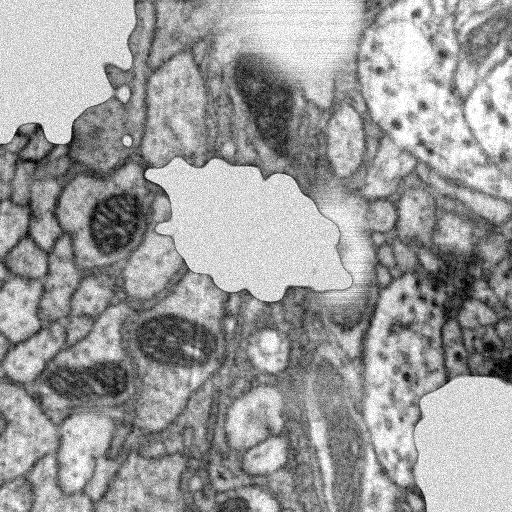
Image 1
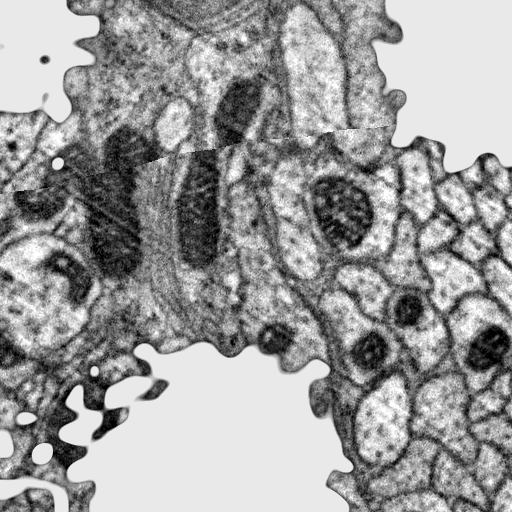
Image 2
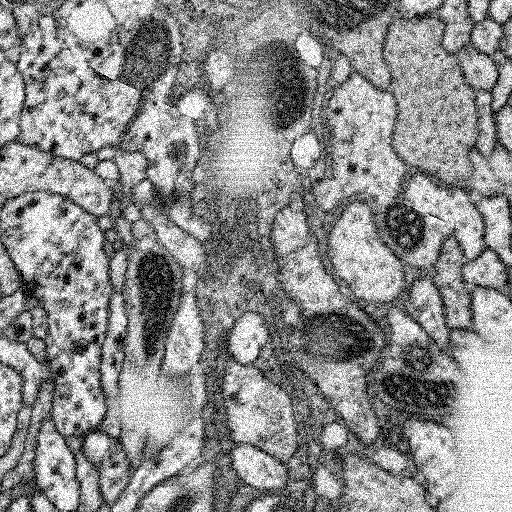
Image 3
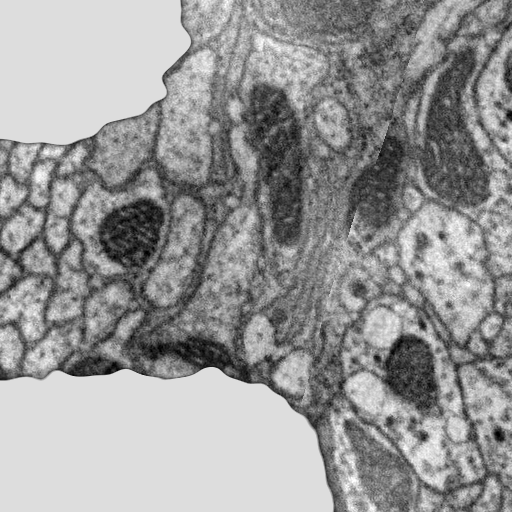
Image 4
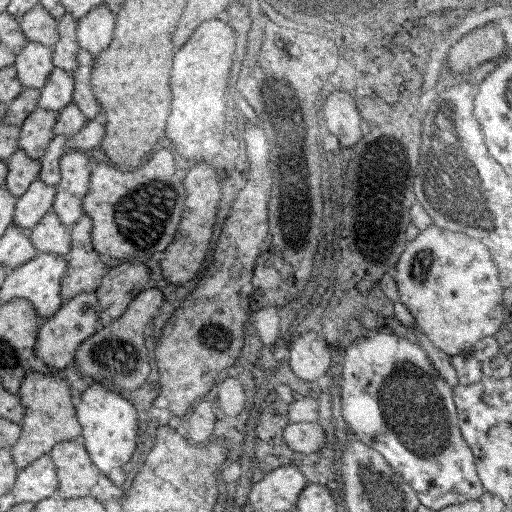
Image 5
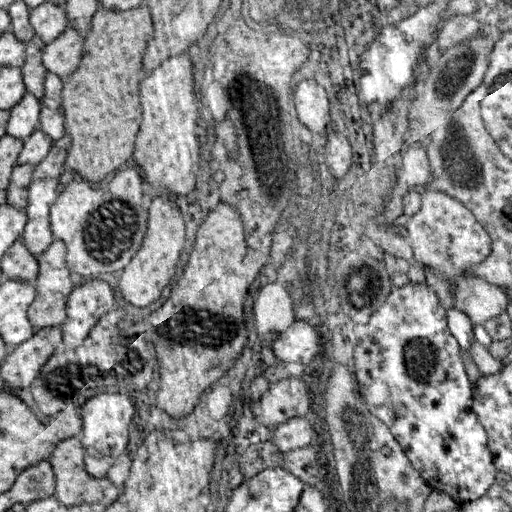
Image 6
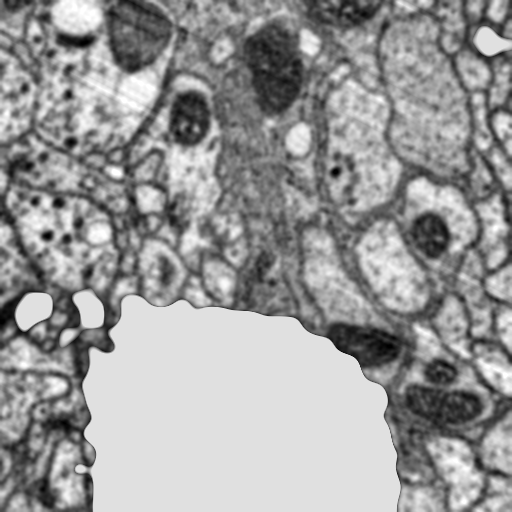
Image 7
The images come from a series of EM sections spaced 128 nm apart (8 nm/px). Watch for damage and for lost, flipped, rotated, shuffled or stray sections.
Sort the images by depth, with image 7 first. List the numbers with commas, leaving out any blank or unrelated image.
7, 3, 1, 6, 4, 5, 2

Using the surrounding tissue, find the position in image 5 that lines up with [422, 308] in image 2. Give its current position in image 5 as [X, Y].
[76, 305]

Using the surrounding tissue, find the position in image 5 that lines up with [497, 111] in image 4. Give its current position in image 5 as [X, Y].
[494, 127]

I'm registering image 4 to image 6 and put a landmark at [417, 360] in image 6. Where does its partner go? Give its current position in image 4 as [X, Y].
[406, 355]

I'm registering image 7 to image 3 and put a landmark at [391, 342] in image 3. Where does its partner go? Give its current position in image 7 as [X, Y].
[404, 349]

